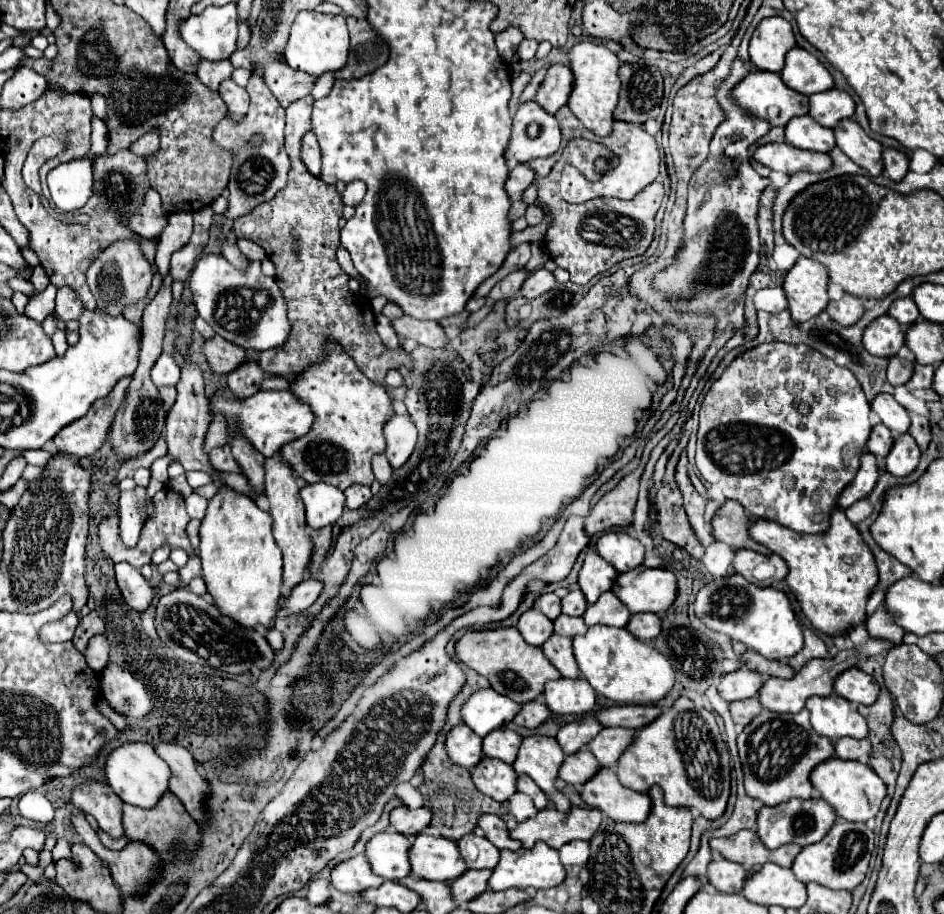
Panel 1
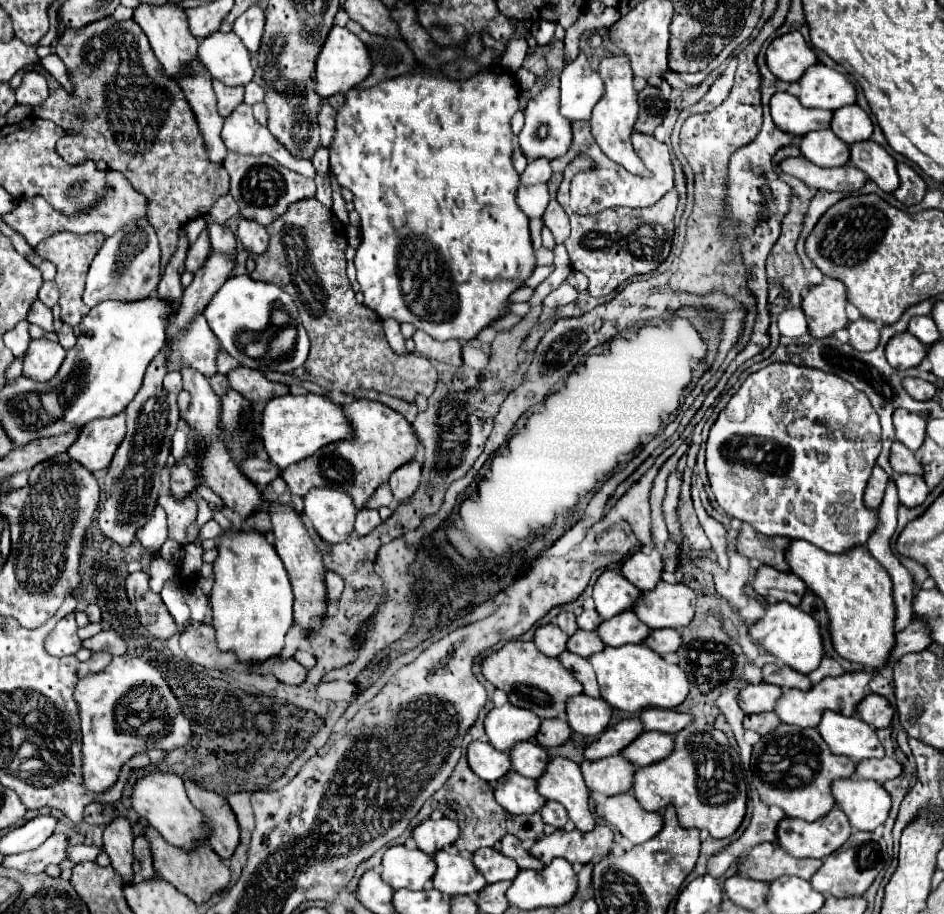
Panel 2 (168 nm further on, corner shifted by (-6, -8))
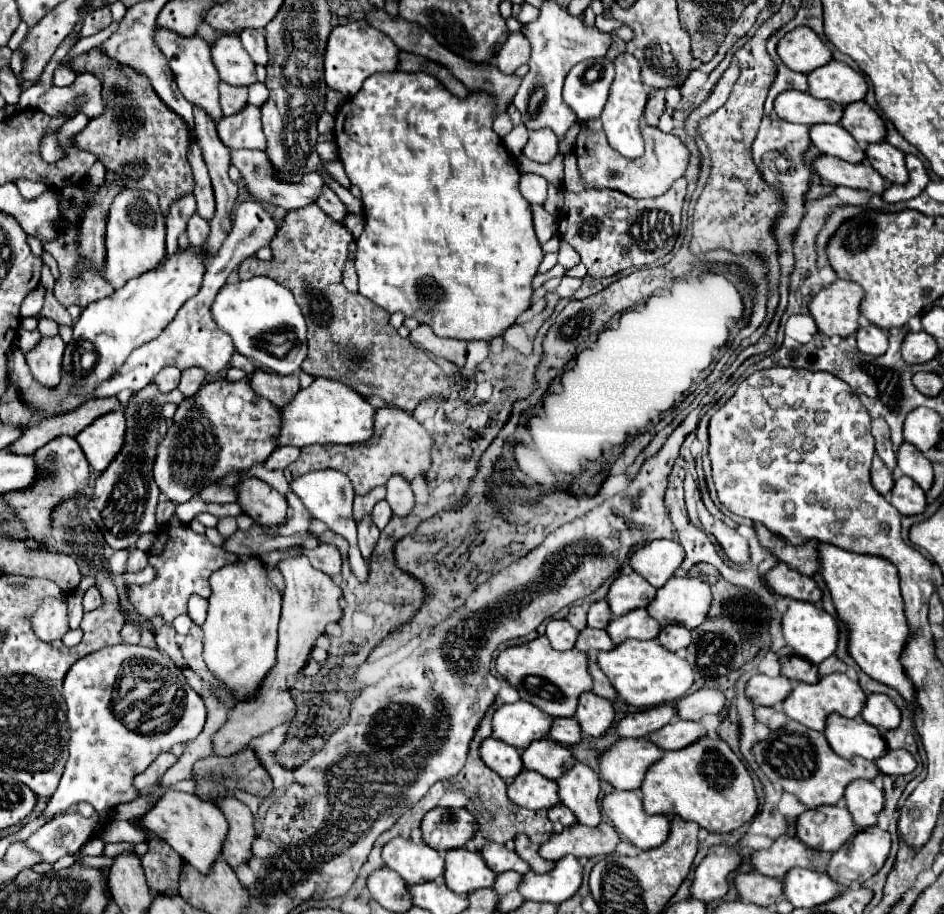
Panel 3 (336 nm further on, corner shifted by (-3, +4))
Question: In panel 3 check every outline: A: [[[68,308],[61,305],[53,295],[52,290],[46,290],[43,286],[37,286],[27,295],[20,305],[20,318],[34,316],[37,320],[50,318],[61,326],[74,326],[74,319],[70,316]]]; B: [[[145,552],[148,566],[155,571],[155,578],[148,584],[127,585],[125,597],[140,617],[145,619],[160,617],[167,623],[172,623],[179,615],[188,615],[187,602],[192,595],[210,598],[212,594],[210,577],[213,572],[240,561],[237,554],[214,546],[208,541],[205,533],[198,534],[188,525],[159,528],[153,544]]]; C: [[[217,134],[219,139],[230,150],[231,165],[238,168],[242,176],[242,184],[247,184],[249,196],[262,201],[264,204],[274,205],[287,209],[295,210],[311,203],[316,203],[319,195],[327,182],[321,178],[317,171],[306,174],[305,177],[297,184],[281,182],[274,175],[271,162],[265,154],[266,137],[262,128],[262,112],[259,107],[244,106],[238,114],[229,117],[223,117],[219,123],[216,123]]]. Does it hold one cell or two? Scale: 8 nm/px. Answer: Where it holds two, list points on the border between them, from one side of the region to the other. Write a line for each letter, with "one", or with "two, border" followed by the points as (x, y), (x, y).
A: two, border (46, 290), (43, 293), (42, 306), (36, 317)
B: one
C: two, border (230, 151), (239, 148), (261, 149), (264, 151)

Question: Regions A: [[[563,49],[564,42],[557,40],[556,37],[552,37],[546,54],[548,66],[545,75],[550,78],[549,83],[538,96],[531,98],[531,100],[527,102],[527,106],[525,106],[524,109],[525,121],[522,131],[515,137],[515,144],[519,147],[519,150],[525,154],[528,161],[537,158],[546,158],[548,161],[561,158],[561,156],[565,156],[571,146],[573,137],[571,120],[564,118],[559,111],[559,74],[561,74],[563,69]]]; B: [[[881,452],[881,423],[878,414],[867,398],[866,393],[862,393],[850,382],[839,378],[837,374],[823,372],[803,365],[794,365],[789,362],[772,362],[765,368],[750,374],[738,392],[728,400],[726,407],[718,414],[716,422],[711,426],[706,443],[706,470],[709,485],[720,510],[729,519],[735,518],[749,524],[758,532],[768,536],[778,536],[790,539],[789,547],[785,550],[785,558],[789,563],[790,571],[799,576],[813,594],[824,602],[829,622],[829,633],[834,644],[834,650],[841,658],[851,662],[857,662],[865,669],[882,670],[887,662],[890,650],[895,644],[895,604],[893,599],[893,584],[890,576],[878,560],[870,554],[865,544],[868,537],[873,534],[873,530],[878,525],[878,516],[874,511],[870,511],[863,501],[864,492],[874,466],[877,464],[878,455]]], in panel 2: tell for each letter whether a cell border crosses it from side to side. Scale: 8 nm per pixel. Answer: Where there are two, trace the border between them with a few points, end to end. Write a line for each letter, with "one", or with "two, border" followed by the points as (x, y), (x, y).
A: one
B: two, border (790, 539), (797, 538), (809, 541), (831, 553), (844, 552), (853, 545), (864, 546)

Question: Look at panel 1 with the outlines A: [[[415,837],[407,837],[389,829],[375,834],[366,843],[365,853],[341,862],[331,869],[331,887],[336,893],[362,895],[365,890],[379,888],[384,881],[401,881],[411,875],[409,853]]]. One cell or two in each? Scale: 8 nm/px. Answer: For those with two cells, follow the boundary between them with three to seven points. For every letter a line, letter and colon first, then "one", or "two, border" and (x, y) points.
A: two, border (365, 853), (371, 871), (385, 880)

